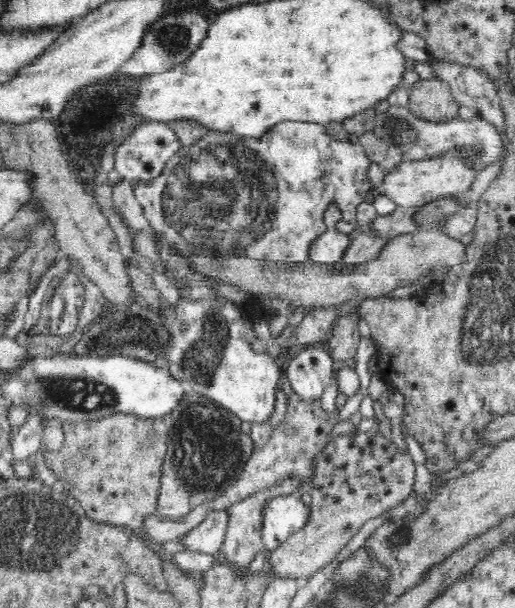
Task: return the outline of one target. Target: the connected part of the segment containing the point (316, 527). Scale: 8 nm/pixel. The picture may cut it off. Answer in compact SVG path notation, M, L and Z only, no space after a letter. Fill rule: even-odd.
M369 431L366 435L362 432L349 436L339 435L322 450L322 456L317 460L315 473L307 489L312 499L308 506L309 513L305 525L290 534L278 548L266 553L267 563L273 570L274 576L304 581L323 569L326 564L335 560L340 550L364 526L364 522L380 516L382 512L394 508L396 504L401 506L412 492L412 486L416 482L415 472L416 463L410 452L398 448L392 442L392 438L389 441L384 434Z

